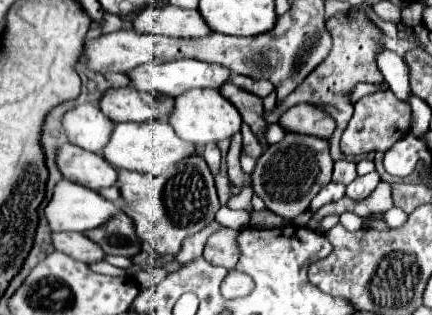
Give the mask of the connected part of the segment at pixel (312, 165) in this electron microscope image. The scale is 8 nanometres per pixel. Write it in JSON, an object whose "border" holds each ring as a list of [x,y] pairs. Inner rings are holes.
{"border":[[[286,134],[278,144],[272,144],[258,158],[258,166],[252,174],[254,192],[266,202],[266,208],[280,216],[286,224],[292,224],[310,206],[310,200],[324,188],[332,178],[332,158],[326,140],[312,136]]]}

